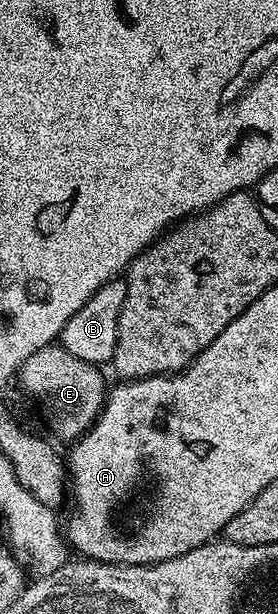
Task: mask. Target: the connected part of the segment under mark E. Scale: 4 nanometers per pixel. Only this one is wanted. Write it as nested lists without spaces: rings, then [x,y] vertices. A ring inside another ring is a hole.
[[[53,343],[34,351],[34,355],[22,363],[18,382],[40,404],[40,413],[49,431],[65,443],[71,443],[77,441],[104,410],[104,372],[101,366],[86,363],[86,359],[77,359],[60,344]]]

